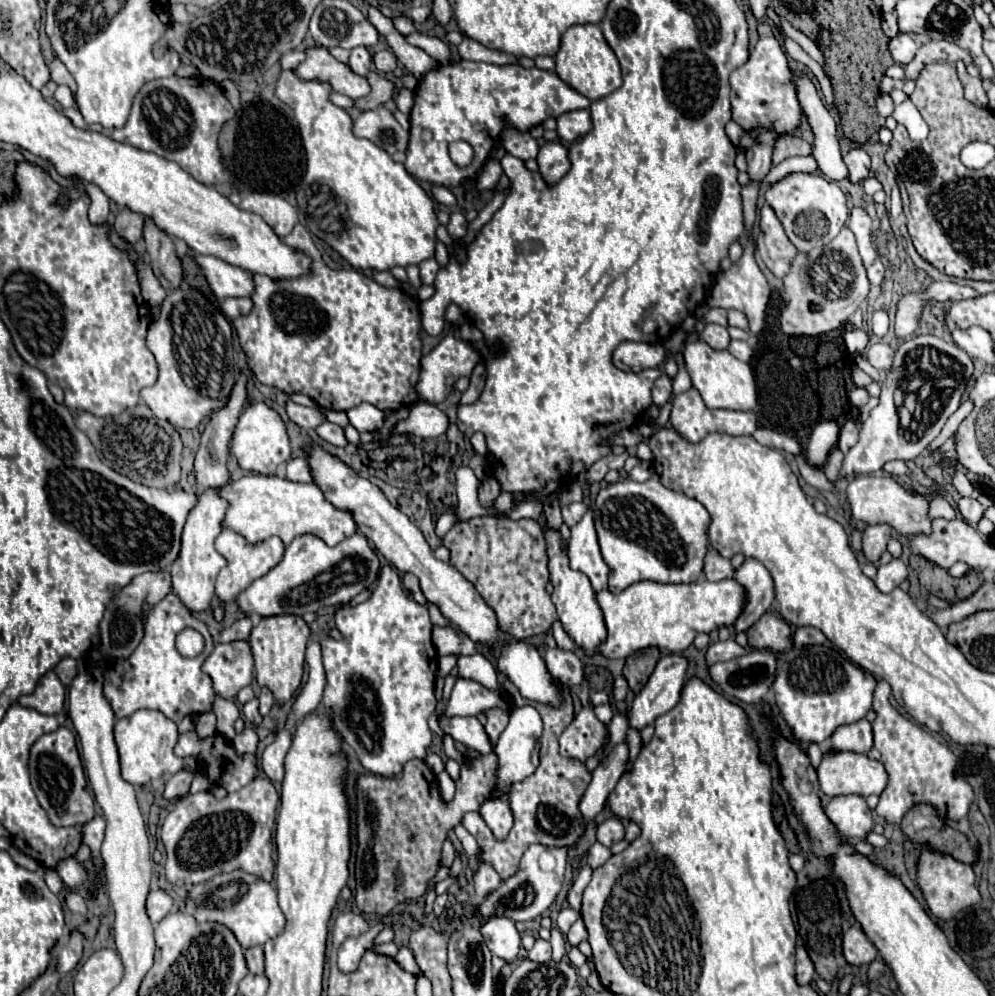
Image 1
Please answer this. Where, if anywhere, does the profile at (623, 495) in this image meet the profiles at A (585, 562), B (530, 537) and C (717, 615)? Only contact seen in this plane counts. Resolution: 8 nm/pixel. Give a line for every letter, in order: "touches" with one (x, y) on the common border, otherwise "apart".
A: touches (599, 547)
B: apart
C: touches (653, 581)

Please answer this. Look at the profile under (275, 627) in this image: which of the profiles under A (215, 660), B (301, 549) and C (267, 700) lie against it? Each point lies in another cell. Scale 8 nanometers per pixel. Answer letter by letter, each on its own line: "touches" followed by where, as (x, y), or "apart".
A: touches (253, 661)
B: touches (280, 614)
C: touches (270, 690)

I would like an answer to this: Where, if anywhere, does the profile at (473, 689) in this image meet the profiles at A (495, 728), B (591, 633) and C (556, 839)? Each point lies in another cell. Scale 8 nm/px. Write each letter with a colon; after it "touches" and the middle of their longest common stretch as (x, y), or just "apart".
A: touches (496, 707)
B: apart
C: touches (506, 697)

